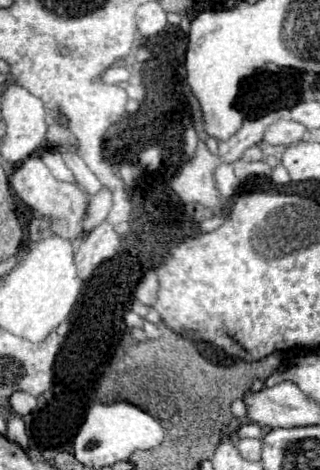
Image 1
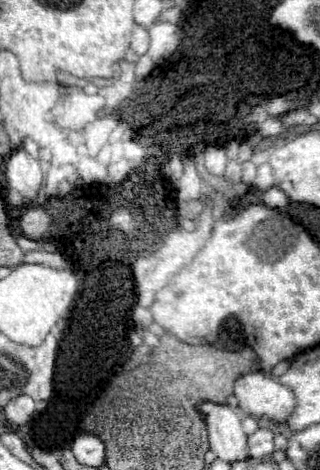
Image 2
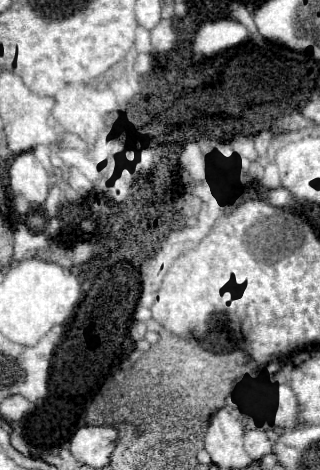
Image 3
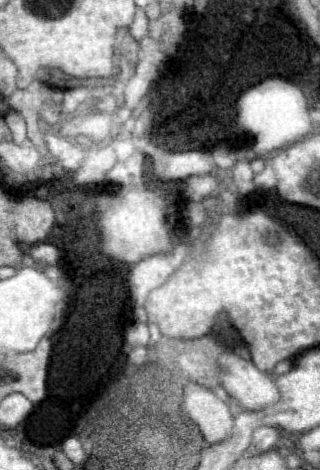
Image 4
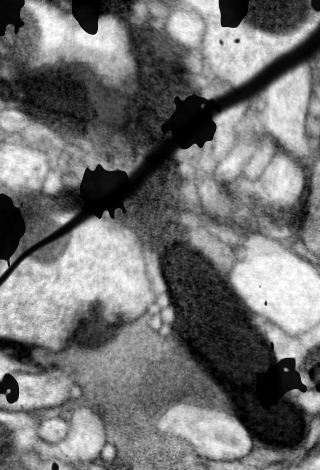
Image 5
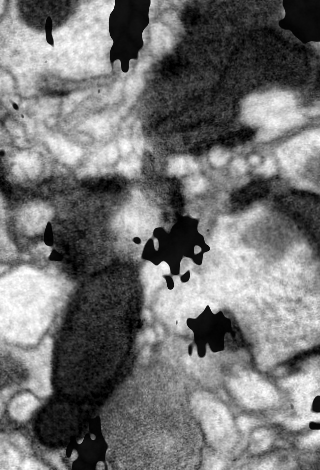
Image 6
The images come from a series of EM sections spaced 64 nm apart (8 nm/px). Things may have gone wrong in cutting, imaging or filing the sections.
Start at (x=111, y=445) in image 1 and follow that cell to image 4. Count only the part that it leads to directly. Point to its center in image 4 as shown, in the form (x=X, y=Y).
(x=72, y=448)

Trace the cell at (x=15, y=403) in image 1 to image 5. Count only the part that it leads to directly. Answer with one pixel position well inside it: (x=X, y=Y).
(x=312, y=401)

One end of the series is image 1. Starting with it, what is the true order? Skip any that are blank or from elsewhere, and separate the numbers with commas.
1, 5, 3, 2, 6, 4

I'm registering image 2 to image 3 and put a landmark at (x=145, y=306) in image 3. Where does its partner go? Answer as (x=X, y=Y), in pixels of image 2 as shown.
(x=146, y=308)

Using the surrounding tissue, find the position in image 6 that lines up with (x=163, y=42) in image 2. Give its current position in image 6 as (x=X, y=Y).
(x=162, y=41)

